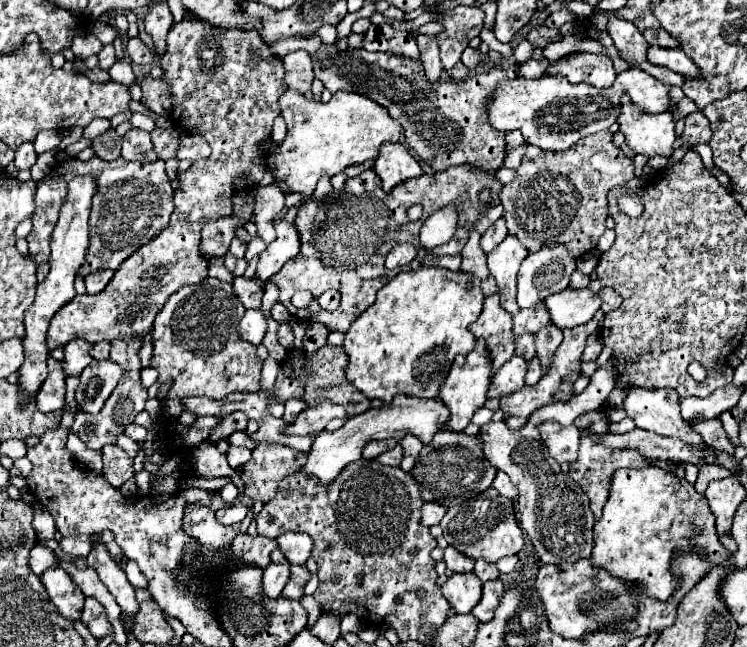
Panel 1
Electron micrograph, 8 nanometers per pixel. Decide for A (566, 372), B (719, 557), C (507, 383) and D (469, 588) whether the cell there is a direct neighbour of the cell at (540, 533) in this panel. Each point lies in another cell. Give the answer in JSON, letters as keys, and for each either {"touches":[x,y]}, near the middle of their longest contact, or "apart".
{"A":{"touches":[535,412]},"B":{"touches":[592,539]},"C":"apart","D":"apart"}

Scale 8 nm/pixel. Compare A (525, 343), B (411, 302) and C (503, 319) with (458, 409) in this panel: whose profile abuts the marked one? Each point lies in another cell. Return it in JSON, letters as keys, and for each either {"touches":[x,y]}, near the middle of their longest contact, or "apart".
{"A":"apart","B":{"touches":[451,366]},"C":{"touches":[489,351]}}

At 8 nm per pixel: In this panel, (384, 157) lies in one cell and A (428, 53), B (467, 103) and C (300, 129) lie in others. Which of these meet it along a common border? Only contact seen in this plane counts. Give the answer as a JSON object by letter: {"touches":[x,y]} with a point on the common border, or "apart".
{"A":"apart","B":{"touches":[413,152]},"C":{"touches":[383,144]}}

